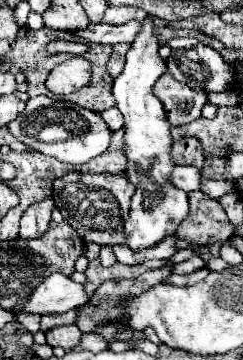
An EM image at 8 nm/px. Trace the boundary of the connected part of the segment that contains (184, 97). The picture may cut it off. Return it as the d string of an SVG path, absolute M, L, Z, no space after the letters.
M166 73L160 77L160 81L154 85L154 95L162 101L168 121L178 127L192 123L200 117L200 109L206 103L206 93L194 91L188 85L178 83L172 73Z

